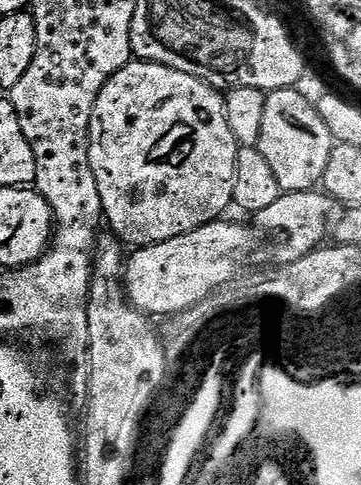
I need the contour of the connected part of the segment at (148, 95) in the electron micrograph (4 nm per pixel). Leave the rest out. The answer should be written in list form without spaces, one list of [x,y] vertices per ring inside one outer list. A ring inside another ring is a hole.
[[[134,59],[97,95],[89,127],[89,161],[99,186],[101,211],[122,245],[146,248],[222,219],[233,204],[238,142],[227,126],[225,97],[191,74]]]

